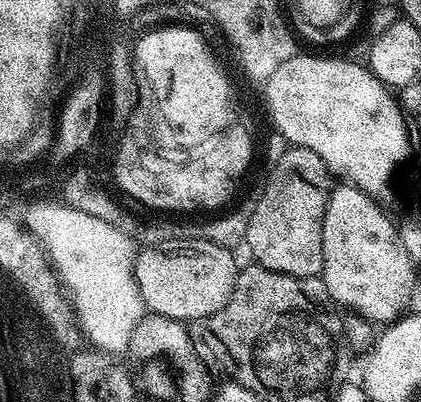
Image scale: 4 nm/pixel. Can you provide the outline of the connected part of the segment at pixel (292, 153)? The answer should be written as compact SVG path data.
M290 147L276 166L277 172L266 182L252 219L248 219L245 248L250 248L251 258L266 269L293 277L317 277L324 259L322 228L332 174L324 159L311 149Z

